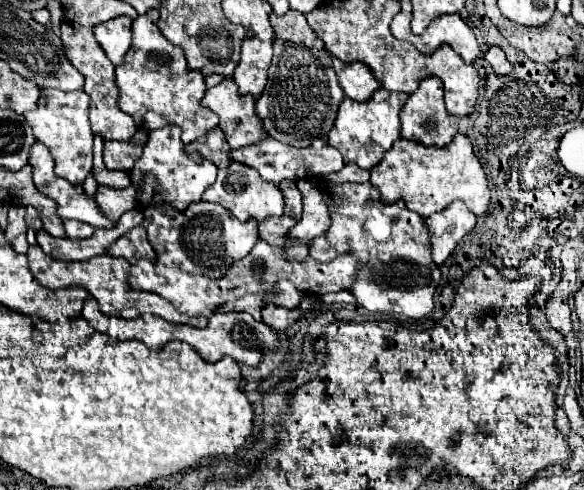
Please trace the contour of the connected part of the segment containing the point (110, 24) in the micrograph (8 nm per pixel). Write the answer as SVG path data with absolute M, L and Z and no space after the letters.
M118 16L94 28L96 40L100 42L100 46L104 48L106 56L112 60L114 66L122 64L122 58L130 48L130 42L132 42L130 28L132 28L130 16Z

